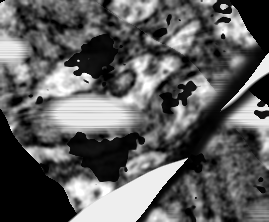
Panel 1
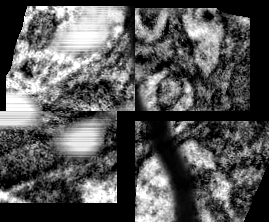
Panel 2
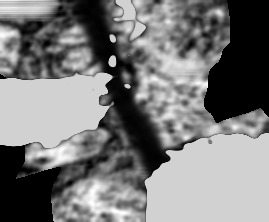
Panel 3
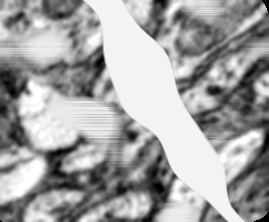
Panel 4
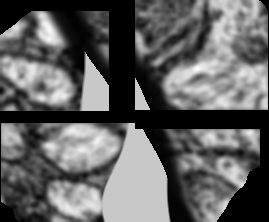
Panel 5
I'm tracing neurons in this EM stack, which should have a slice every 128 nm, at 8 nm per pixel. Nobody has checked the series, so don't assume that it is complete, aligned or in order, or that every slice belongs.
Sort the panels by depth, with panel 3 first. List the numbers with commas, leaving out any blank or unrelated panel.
3, 2, 1, 5, 4

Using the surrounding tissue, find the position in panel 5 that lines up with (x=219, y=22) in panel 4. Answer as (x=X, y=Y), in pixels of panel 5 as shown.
(x=196, y=194)

